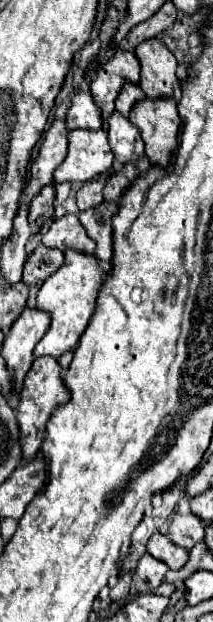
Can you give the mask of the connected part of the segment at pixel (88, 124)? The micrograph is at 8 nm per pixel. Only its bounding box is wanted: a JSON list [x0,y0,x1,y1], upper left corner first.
[67,92,101,130]

